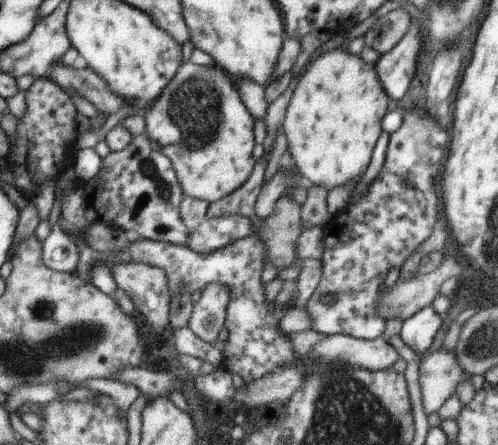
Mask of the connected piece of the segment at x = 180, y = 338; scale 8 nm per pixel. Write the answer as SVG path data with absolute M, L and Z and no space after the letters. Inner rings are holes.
M184 327L174 331L173 344L179 354L188 354L210 362L214 367L222 367L221 351L214 349L210 343L198 338L192 329Z

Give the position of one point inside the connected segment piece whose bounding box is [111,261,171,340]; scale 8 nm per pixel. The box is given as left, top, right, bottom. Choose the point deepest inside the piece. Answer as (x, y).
(146, 285)

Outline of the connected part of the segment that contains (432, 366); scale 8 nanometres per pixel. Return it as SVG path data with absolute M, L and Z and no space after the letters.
M438 349L430 352L426 358L422 358L419 362L419 383L421 386L421 395L423 400L424 412L429 415L432 412L437 412L438 409L457 392L458 385L464 381L468 381L471 374L467 373L461 364L457 362L457 354L453 351Z

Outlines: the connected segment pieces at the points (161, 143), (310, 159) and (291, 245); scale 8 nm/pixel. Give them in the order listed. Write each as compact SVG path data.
M190 61L181 64L175 75L172 88L159 96L160 104L156 104L156 108L146 107L142 110L145 135L153 138L158 151L170 159L184 194L211 205L238 190L253 171L256 160L253 157L252 116L236 92L230 76L218 66L207 67Z
M338 47L324 52L305 66L286 109L282 127L288 141L287 150L307 185L324 185L330 190L358 175L362 176L382 132L382 118L389 99L386 93L375 66L366 63L360 55L351 54L348 49Z
M283 193L275 202L273 212L264 220L265 225L256 233L267 244L269 259L281 269L290 266L296 258L295 242L300 236L300 206L290 195Z

